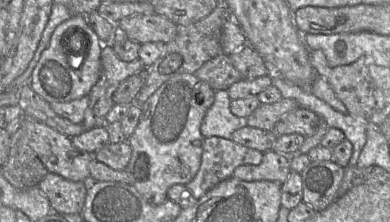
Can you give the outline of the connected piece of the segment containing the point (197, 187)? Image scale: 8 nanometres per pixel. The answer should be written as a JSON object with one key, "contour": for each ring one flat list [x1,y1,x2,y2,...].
{"contour":[[207,137,202,147,201,165,196,176,187,183,187,188,198,200,220,182,233,176,234,170,241,165,259,165,263,159,263,152,248,148,222,137]]}

